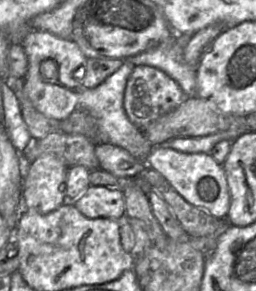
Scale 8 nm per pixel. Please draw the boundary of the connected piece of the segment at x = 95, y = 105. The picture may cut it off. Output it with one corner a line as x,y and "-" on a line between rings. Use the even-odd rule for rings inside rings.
124,62
124,64
103,83
95,88
85,89
78,100
77,108
90,113
97,122
98,136
93,139
97,143
109,143
127,150
136,159
146,162
149,154
155,148
129,120
123,105
124,91
128,78
135,65

